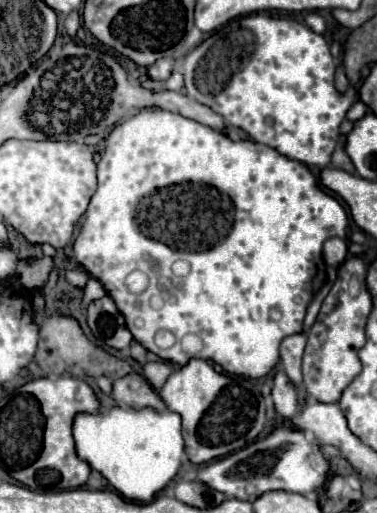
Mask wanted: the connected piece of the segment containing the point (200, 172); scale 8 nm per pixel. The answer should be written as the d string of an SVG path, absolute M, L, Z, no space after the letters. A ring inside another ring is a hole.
M154 106L154 108L144 108L138 114L124 120L122 124L114 126L112 134L106 138L106 148L104 148L104 154L98 162L98 190L94 192L94 196L90 200L84 224L80 228L80 234L74 240L74 256L80 262L80 266L86 268L86 272L90 276L94 276L96 280L100 280L104 284L106 292L116 302L118 310L124 314L126 326L132 332L134 340L144 344L146 350L154 352L156 356L160 356L166 362L176 362L176 364L184 366L188 362L188 354L182 350L180 340L186 334L196 334L204 342L204 348L200 350L200 358L220 364L224 372L260 378L260 376L266 376L278 364L278 360L280 360L278 346L280 346L282 338L290 336L294 332L300 332L302 322L304 322L304 314L306 314L306 306L308 306L310 298L314 296L314 292L320 290L320 286L324 284L324 278L326 278L324 260L322 260L322 244L330 237L344 238L346 226L348 226L348 218L346 218L346 212L340 206L340 202L334 196L328 196L324 190L318 188L316 176L302 162L290 160L290 158L278 154L276 150L272 150L264 144L256 144L256 142L248 142L248 140L234 142L228 136L224 136L222 132L212 130L212 128L208 128L208 126L204 126L196 120L188 120L180 114L160 110L160 108ZM150 258L158 260L158 264L160 264L158 272L152 272L148 268ZM176 260L186 260L190 264L190 274L174 276L170 268ZM134 270L144 270L150 278L150 286L142 294L132 294L126 288L124 280ZM136 300L142 304L140 310L134 308ZM160 328L172 330L174 336L176 336L176 344L168 350L160 350L154 344L154 336Z

